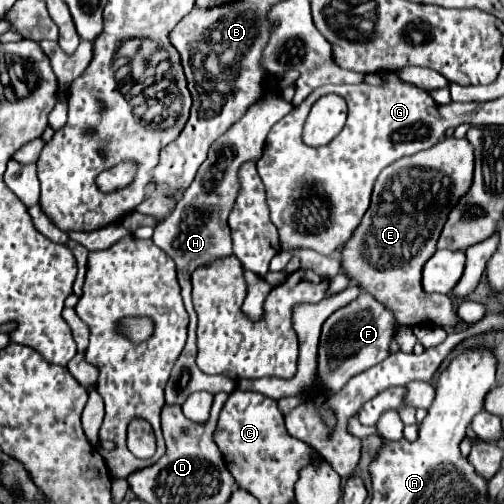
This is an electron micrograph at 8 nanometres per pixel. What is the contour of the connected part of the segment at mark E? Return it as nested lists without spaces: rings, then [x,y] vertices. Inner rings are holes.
[[[446,137],[430,149],[398,159],[378,175],[368,211],[364,213],[360,225],[354,229],[350,241],[342,245],[342,273],[348,275],[354,285],[358,285],[376,301],[380,301],[388,311],[392,311],[394,319],[401,325],[454,325],[458,321],[456,311],[452,313],[452,301],[448,295],[430,295],[422,289],[422,265],[436,251],[436,241],[442,231],[442,225],[446,223],[450,207],[462,197],[462,193],[466,193],[466,189],[470,189],[472,169],[474,153],[466,139],[456,137]]]

